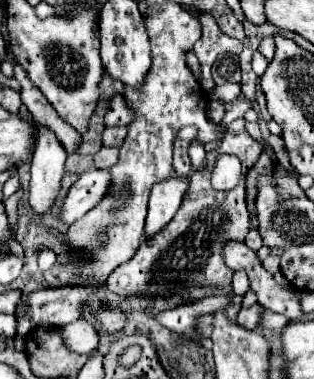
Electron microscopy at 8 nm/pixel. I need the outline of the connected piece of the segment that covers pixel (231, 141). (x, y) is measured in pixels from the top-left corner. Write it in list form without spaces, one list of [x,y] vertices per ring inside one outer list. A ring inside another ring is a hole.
[[[236,119],[228,125],[222,145],[208,153],[208,169],[214,167],[214,159],[218,155],[228,153],[228,155],[236,155],[242,161],[242,167],[246,171],[248,167],[252,167],[256,163],[260,151],[262,151],[262,145],[250,137],[250,133],[246,131],[246,121]]]

